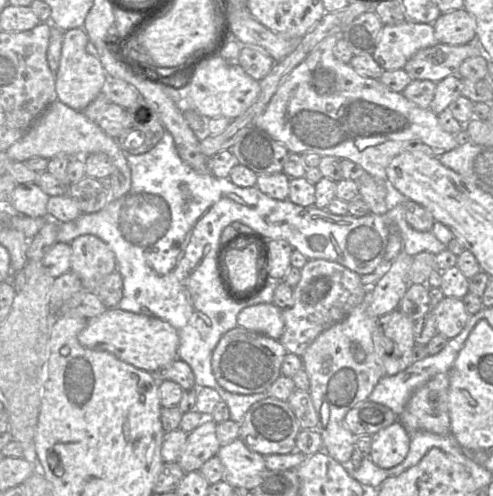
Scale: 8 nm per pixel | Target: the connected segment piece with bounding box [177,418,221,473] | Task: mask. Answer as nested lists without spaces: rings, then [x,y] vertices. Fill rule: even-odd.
[[[205,418],[188,434],[185,447],[177,460],[185,473],[199,471],[207,460],[217,455],[221,447],[216,436],[217,424],[213,419]]]

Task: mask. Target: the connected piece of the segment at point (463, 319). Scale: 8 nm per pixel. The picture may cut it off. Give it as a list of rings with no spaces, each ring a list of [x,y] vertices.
[[[446,296],[431,308],[431,312],[435,317],[437,332],[448,339],[460,334],[471,317],[462,299]]]

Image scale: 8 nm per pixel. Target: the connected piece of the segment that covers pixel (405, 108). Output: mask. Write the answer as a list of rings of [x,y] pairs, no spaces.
[[[331,35],[319,42],[308,56],[286,77],[278,87],[277,91],[269,101],[263,114],[257,119],[255,127],[265,130],[274,140],[283,144],[290,153],[315,153],[321,157],[334,156],[341,159],[350,160],[363,168],[369,175],[382,181],[387,181],[387,168],[394,157],[410,151],[422,152],[433,157],[440,157],[446,152],[455,149],[458,144],[455,135],[446,132],[440,125],[438,115],[429,108],[422,109],[409,101],[401,92],[396,93],[386,87],[379,79],[365,77],[356,72],[351,65],[343,63],[334,56],[334,47],[338,41],[339,35]]]

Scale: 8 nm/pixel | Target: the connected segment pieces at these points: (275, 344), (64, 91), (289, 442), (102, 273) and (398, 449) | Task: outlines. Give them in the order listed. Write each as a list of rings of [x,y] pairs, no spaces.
[[[241,326],[227,331],[217,343],[212,356],[212,371],[218,384],[237,394],[266,392],[282,375],[281,366],[287,350],[279,339],[247,330]]]
[[[83,28],[64,32],[60,64],[55,73],[55,88],[58,100],[76,111],[83,111],[106,87],[108,76],[92,52],[92,44]]]
[[[267,397],[253,404],[240,424],[239,439],[251,451],[263,456],[290,454],[296,450],[296,437],[301,430],[298,420],[287,401]]]
[[[85,234],[71,243],[71,270],[80,279],[83,290],[96,292],[102,279],[117,269],[114,252],[100,238]]]
[[[396,421],[372,436],[369,457],[380,468],[390,469],[402,463],[410,449],[410,436]]]

